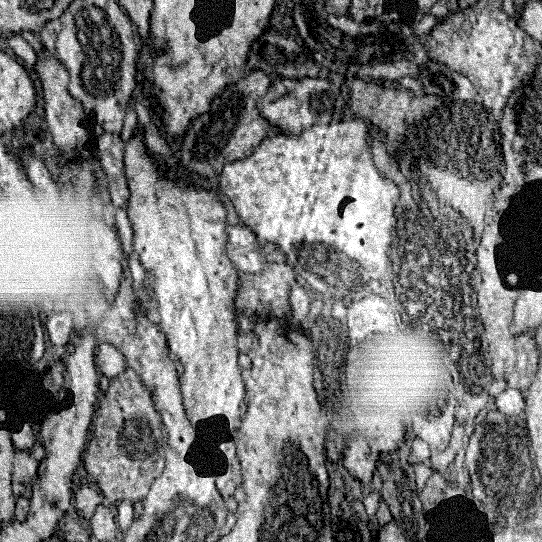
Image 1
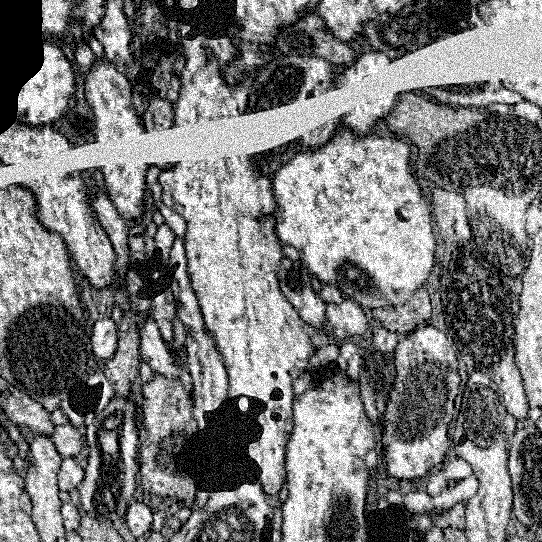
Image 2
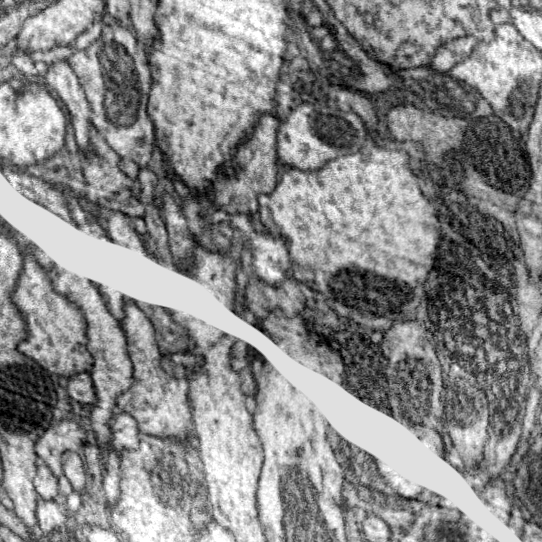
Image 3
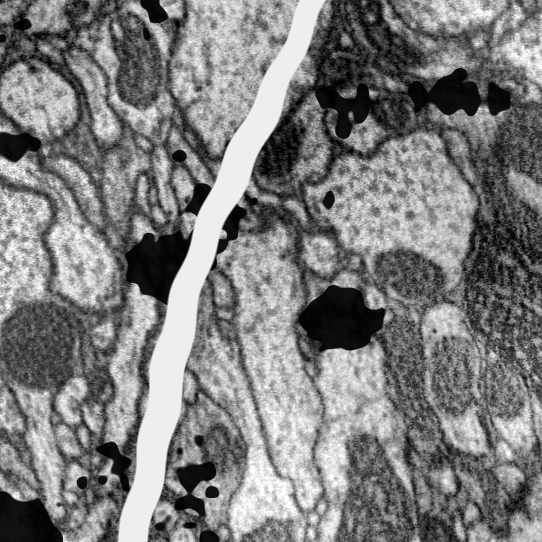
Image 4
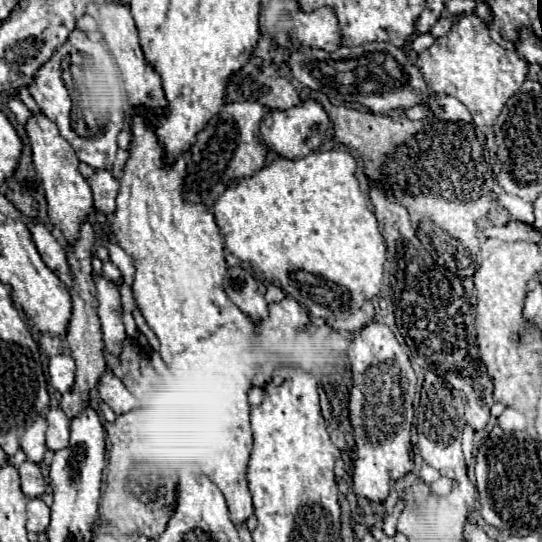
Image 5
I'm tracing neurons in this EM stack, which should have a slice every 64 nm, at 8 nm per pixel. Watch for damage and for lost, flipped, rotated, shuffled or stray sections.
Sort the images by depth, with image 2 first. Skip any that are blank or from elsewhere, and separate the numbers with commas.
2, 5, 1, 4, 3

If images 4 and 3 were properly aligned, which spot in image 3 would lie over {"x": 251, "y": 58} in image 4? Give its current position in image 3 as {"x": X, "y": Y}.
{"x": 231, "y": 84}

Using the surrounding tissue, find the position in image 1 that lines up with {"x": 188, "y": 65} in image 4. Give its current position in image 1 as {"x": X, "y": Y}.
{"x": 147, "y": 58}

